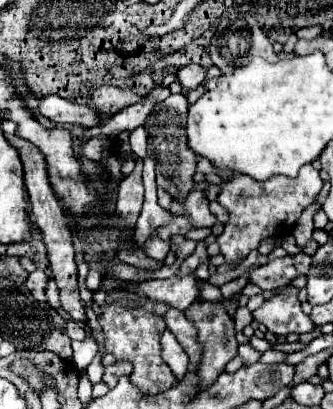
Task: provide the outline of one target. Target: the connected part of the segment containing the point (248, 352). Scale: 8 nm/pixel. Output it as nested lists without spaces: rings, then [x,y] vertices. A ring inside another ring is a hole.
[[[239,345],[239,357],[243,359],[245,365],[251,365],[255,361],[259,361],[259,351],[255,351],[251,345]]]

